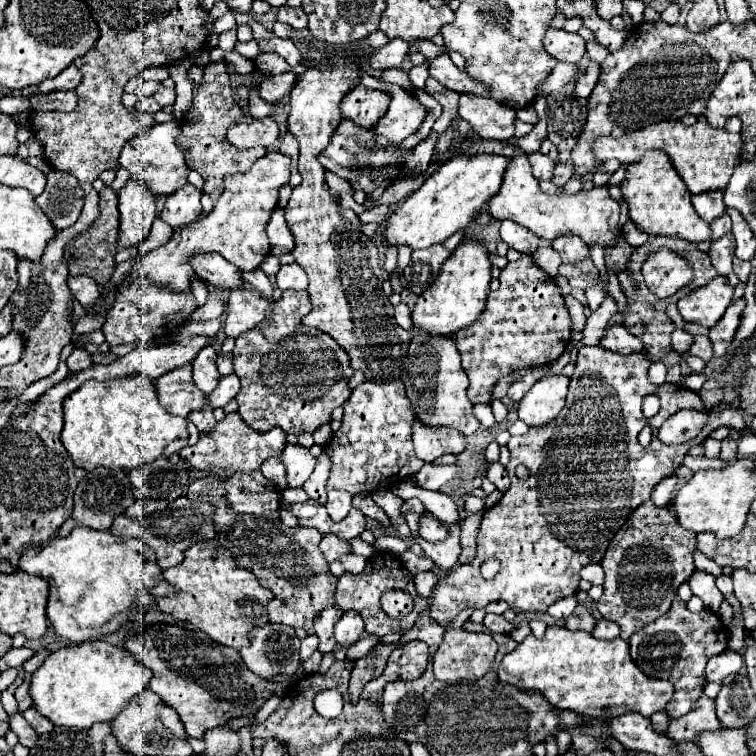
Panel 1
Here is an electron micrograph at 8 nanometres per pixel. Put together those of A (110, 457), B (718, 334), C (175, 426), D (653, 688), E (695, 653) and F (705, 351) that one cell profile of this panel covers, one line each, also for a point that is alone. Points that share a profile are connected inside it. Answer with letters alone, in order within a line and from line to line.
A C
B
D
E
F

